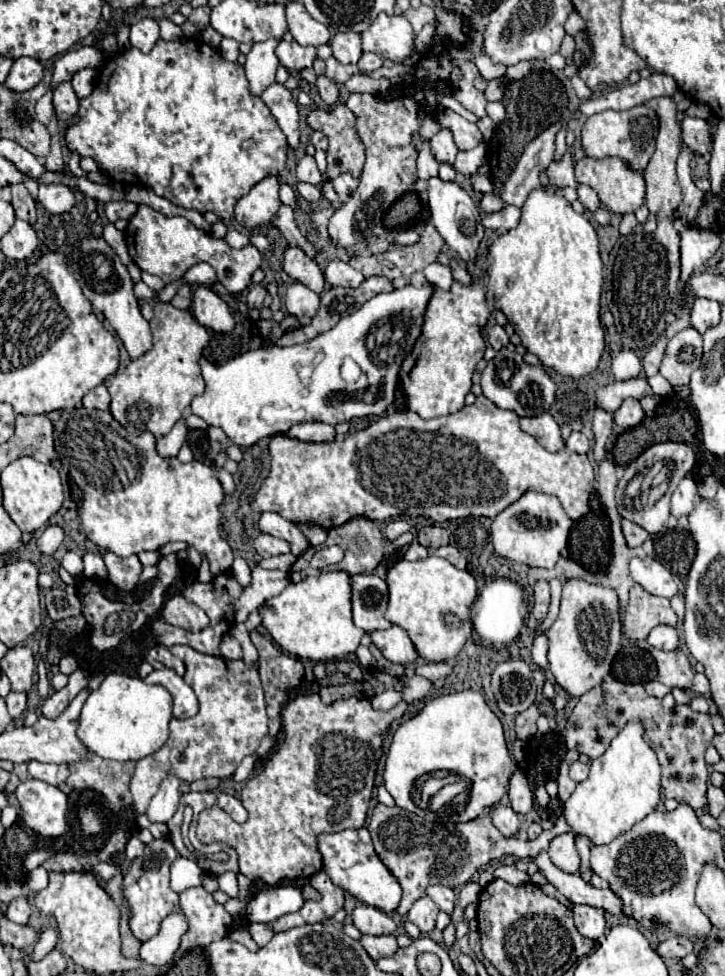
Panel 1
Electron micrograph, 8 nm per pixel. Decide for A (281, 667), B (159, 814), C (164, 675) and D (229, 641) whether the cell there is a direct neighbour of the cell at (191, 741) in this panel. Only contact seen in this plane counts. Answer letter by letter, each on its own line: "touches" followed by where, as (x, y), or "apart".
A: touches (264, 700)
B: touches (159, 786)
C: touches (196, 698)
D: touches (230, 659)

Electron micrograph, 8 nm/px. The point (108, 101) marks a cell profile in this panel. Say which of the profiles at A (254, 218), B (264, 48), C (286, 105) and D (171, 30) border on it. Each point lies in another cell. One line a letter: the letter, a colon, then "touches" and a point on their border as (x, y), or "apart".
A: touches (250, 190)
B: touches (248, 83)
C: touches (276, 122)
D: touches (171, 40)

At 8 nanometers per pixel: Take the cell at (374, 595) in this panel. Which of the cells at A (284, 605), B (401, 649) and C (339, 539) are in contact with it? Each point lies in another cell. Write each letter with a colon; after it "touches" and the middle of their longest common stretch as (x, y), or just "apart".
A: touches (351, 609)
B: touches (380, 629)
C: touches (363, 572)

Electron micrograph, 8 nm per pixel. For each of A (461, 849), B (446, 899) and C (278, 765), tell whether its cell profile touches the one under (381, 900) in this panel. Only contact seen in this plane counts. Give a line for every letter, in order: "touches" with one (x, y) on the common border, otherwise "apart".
A: touches (386, 868)
B: apart
C: touches (332, 832)

